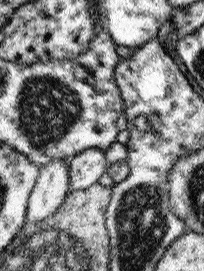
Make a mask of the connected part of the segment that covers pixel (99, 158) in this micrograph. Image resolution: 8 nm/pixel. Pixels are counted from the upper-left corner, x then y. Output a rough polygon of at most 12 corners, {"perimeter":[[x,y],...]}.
{"perimeter":[[105,152],[69,159],[69,189],[92,187],[107,172]]}

